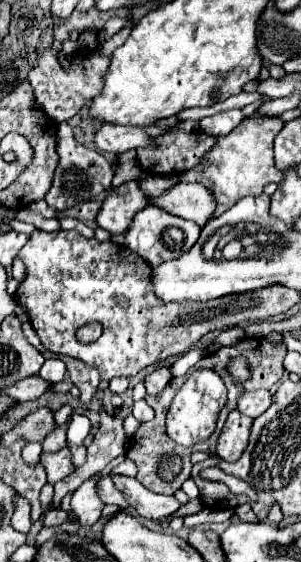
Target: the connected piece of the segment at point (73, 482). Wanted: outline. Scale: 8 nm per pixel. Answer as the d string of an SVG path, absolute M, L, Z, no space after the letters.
M105 412L105 416L101 414L99 430L93 436L93 442L87 446L85 464L75 468L73 474L69 474L67 478L63 478L61 482L55 484L55 496L53 496L55 506L59 506L59 502L63 500L65 494L77 490L87 478L101 472L111 460L125 454L125 448L127 448L127 434L123 430L123 420L109 416L107 412Z

